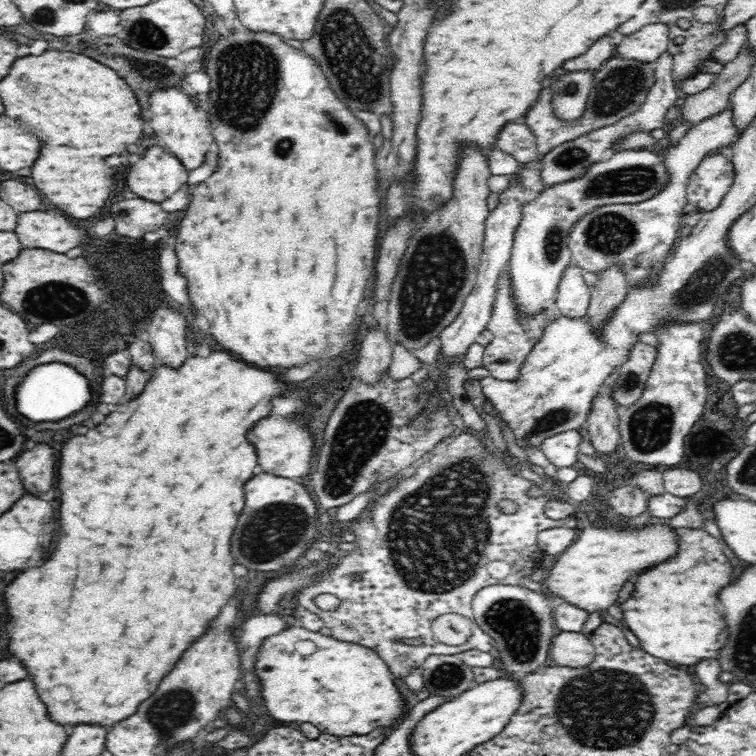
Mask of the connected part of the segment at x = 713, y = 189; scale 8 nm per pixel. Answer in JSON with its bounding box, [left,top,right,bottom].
[687,151,734,211]

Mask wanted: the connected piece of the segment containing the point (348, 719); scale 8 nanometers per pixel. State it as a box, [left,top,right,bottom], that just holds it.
[255,626,408,737]

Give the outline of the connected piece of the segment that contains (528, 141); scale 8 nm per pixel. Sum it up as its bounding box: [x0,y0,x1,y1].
[494,121,538,163]

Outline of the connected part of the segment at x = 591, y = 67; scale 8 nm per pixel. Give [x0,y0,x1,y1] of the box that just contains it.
[564,35,616,72]

